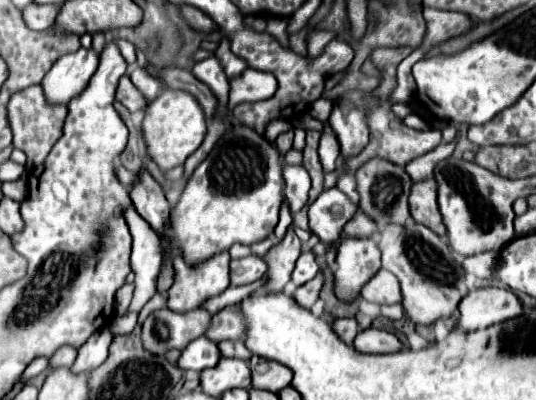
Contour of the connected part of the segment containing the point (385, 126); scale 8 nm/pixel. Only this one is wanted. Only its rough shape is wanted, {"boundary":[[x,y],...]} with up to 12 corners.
{"boundary":[[390,103],[368,115],[370,143],[334,173],[356,171],[372,157],[400,167],[442,143],[438,129],[416,131],[392,113]]}

